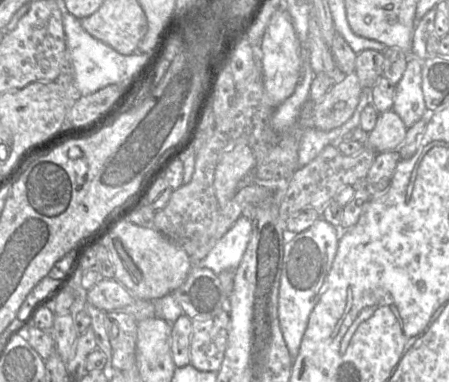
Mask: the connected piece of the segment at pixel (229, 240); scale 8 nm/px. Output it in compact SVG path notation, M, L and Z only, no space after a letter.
M241 215L204 259L193 261L194 266L211 269L216 275L225 270L235 271L245 253L251 232L252 221Z

